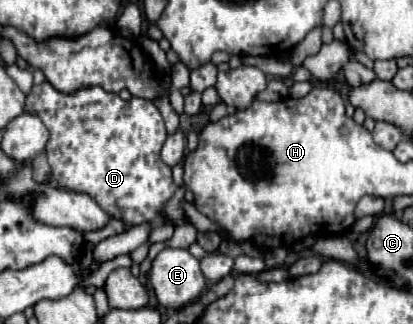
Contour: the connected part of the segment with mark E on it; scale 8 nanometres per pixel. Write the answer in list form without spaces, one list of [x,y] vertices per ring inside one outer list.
[[[163,248],[149,270],[149,282],[161,306],[183,308],[197,300],[207,282],[199,260],[181,248]]]

